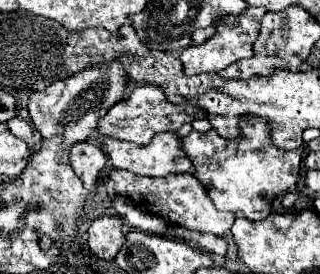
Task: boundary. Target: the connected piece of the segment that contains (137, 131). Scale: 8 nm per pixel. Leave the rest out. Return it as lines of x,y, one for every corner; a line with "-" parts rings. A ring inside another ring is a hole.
154,85
136,87
132,95
120,99
98,123
98,135
100,137
114,137
122,141
132,141
138,145
148,145
156,133
162,131
178,131
184,123
192,123
196,119
198,107
192,105
170,105
164,99
162,89
154,89

